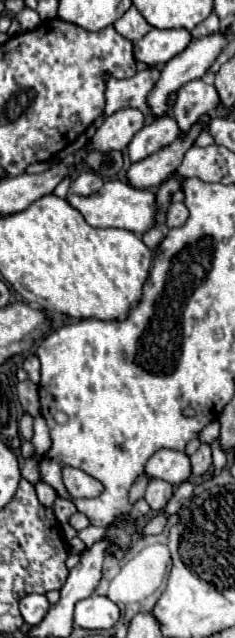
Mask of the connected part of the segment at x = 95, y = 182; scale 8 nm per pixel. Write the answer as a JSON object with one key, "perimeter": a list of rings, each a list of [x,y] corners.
{"perimeter":[[[89,170],[89,172],[81,172],[81,174],[71,182],[71,192],[81,194],[81,196],[89,196],[89,194],[95,194],[101,186],[103,186],[101,176],[95,174],[93,170]]]}

